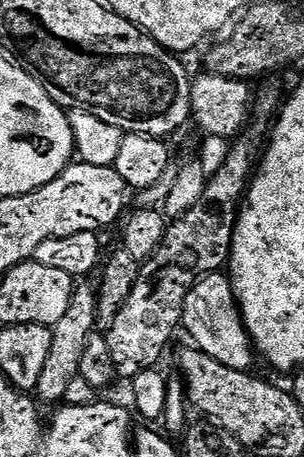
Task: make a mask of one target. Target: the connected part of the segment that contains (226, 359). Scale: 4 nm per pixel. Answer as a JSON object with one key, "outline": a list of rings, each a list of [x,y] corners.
{"outline":[[[225,270],[208,273],[196,284],[192,293],[188,293],[188,301],[184,303],[181,330],[187,331],[190,334],[189,342],[204,353],[208,353],[208,357],[212,357],[212,361],[220,361],[220,365],[228,365],[228,369],[236,369],[237,371],[253,372],[255,370],[254,340],[246,331],[246,322],[242,319],[242,307],[238,304],[234,286]]]}

